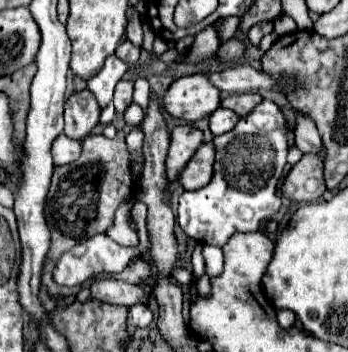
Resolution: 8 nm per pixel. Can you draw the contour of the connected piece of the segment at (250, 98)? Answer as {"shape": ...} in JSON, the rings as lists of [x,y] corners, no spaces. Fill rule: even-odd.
{"shape":[[[239,93],[239,95],[229,95],[221,101],[221,107],[227,107],[231,111],[235,111],[239,117],[245,117],[247,113],[251,113],[251,109],[261,103],[263,97],[259,93]]]}

